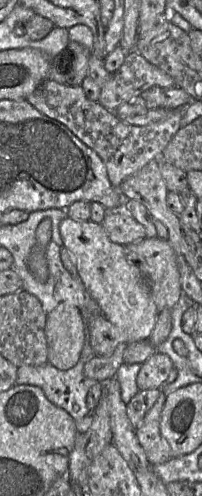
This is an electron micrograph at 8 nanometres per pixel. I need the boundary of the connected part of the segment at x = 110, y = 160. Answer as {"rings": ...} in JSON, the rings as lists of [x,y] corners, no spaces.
{"rings":[[[51,79],[44,80],[26,99],[35,109],[66,126],[86,146],[94,150],[106,167],[109,181],[116,188],[119,188],[126,178],[150,161],[160,159],[162,151],[181,128],[181,121],[186,109],[186,107],[175,109],[170,117],[158,123],[146,126],[132,126],[120,121],[112,111],[102,107],[98,101],[89,100],[81,86],[66,86]]]}

